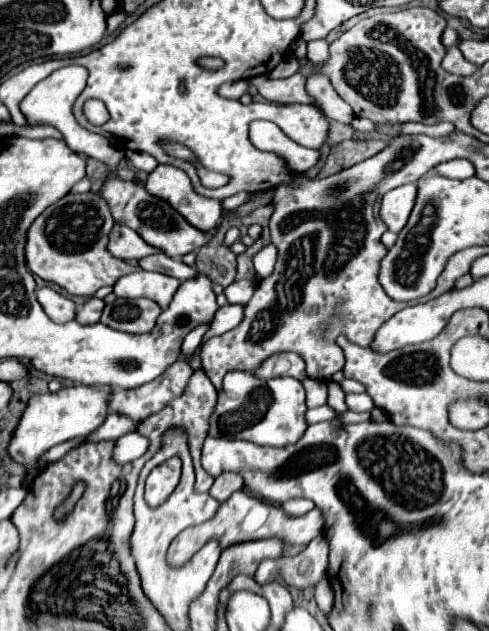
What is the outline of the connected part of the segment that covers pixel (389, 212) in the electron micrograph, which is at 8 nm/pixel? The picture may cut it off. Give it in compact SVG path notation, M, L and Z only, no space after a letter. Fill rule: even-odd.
M414 183L396 187L382 197L380 219L386 223L388 231L398 233L406 225L408 215L414 207L414 199L416 199L416 185Z

